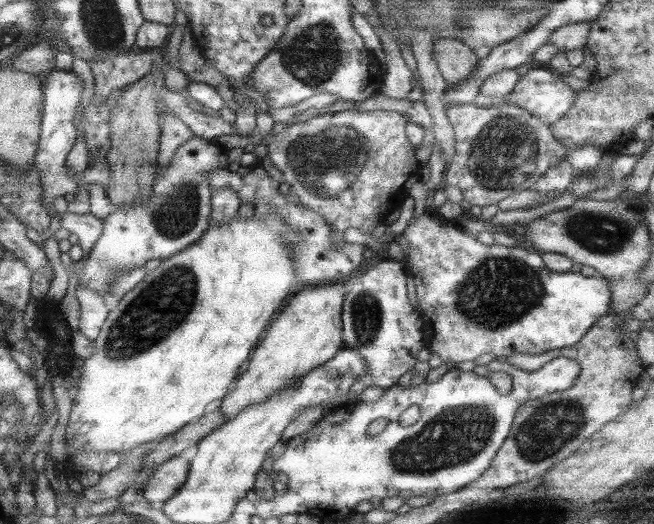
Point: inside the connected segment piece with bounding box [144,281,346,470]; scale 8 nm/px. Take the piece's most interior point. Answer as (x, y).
(308, 332)

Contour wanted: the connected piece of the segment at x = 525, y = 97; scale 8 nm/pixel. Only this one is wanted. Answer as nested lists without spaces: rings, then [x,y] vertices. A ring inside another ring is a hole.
[[[529,70],[507,95],[508,104],[528,110],[534,118],[550,125],[562,118],[576,101],[576,90],[551,70]]]

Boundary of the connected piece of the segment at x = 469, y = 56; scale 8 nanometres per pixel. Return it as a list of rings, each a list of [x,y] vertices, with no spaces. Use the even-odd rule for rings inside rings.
[[[442,38],[440,42],[433,42],[434,70],[449,86],[468,80],[474,74],[478,60],[475,50],[460,40]]]

